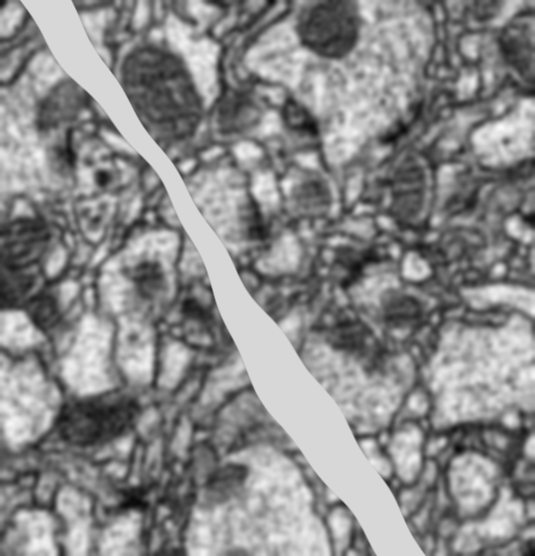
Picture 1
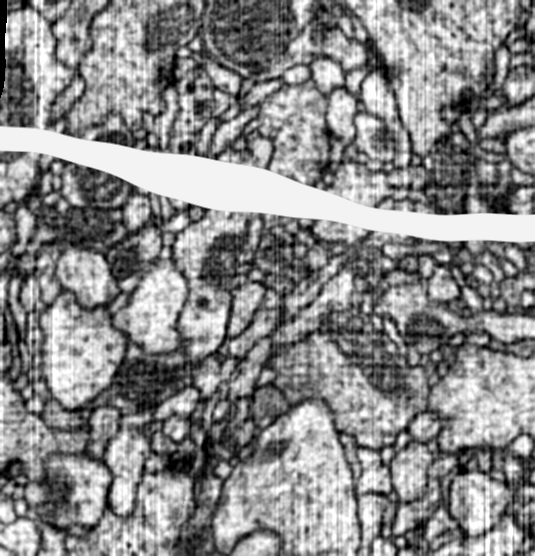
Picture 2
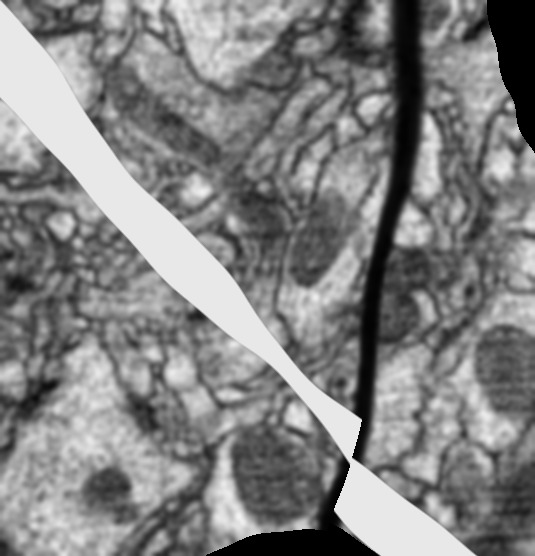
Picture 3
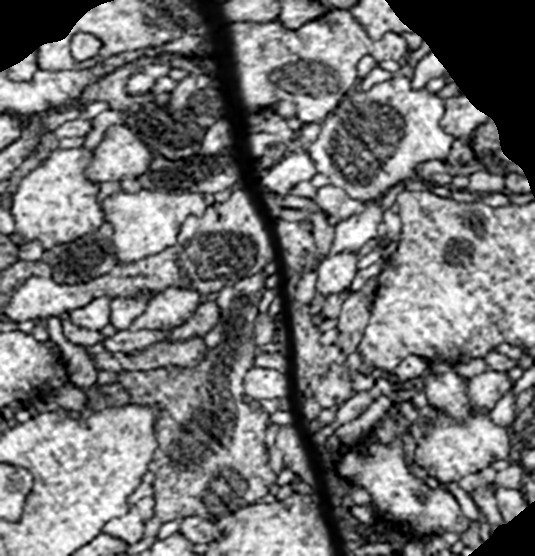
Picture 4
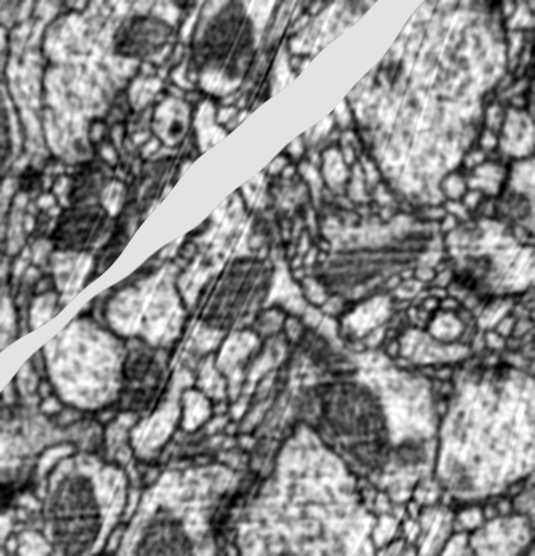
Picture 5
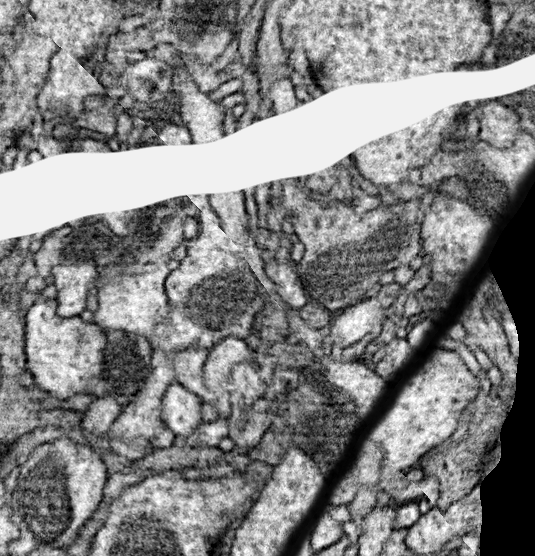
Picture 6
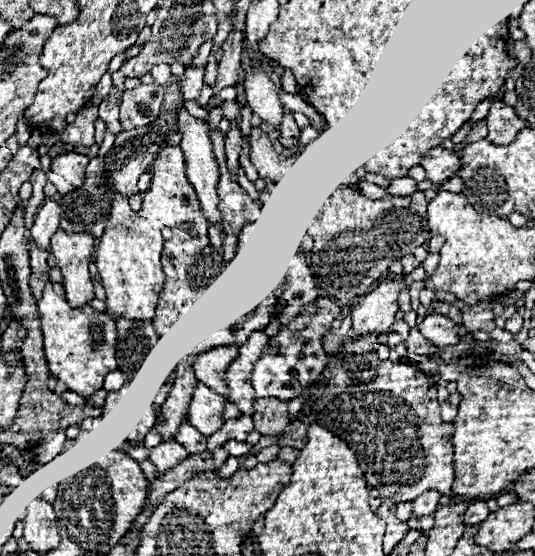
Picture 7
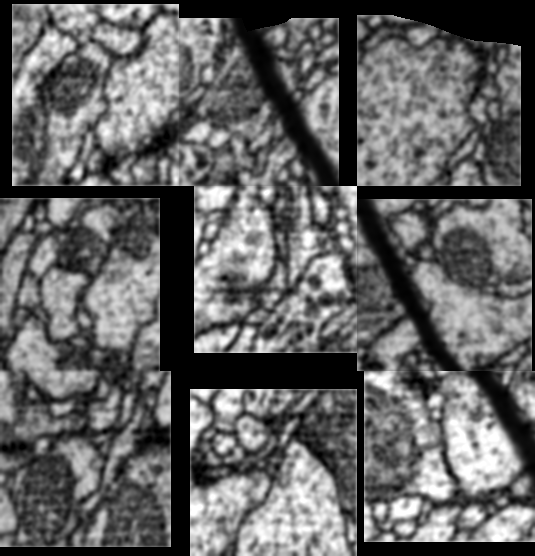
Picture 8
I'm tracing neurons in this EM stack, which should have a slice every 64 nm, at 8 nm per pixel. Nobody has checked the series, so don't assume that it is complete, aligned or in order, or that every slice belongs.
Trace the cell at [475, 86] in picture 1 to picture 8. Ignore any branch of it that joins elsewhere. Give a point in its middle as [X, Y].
[465, 178]

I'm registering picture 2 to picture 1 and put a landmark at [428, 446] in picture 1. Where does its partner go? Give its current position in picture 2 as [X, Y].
[433, 465]

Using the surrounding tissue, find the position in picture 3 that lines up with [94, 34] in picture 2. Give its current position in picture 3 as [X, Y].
[413, 428]

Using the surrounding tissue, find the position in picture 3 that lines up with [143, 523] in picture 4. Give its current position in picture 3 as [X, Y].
[146, 14]

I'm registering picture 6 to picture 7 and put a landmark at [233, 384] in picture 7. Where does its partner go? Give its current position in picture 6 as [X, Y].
[209, 385]

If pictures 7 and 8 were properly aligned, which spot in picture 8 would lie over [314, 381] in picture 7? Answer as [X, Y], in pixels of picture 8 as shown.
[298, 402]

